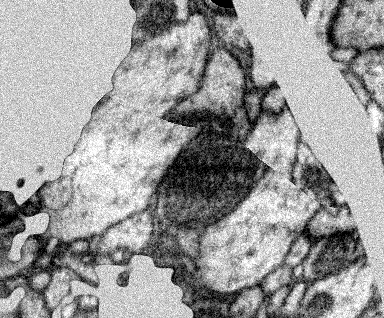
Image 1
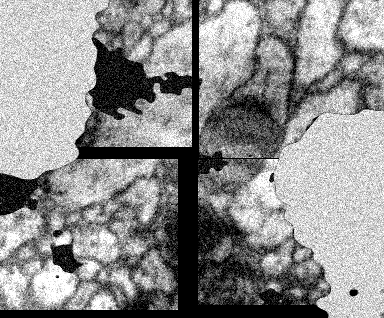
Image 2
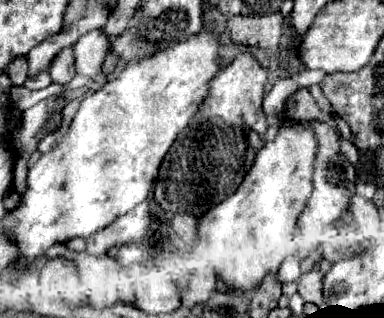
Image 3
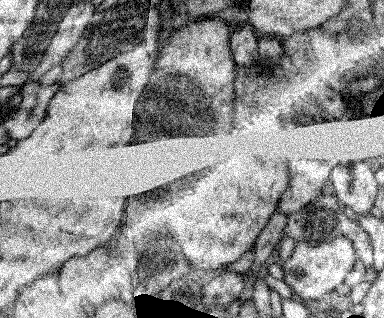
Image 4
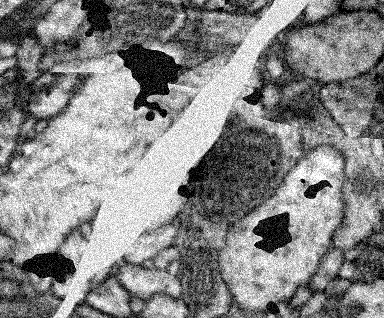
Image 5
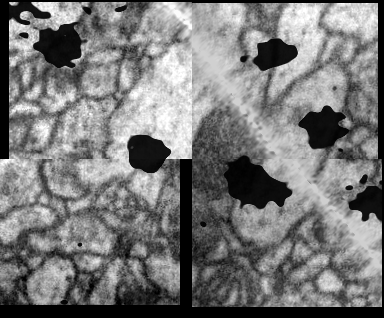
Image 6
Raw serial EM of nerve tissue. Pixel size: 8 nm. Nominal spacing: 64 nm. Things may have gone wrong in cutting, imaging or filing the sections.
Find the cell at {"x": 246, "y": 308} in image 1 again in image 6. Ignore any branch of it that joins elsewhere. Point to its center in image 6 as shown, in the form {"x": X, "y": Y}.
{"x": 269, "y": 262}

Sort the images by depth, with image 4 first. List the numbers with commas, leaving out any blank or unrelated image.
4, 5, 3, 1, 2, 6

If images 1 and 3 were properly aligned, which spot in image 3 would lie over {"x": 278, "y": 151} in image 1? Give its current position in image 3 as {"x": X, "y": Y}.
{"x": 304, "y": 149}

